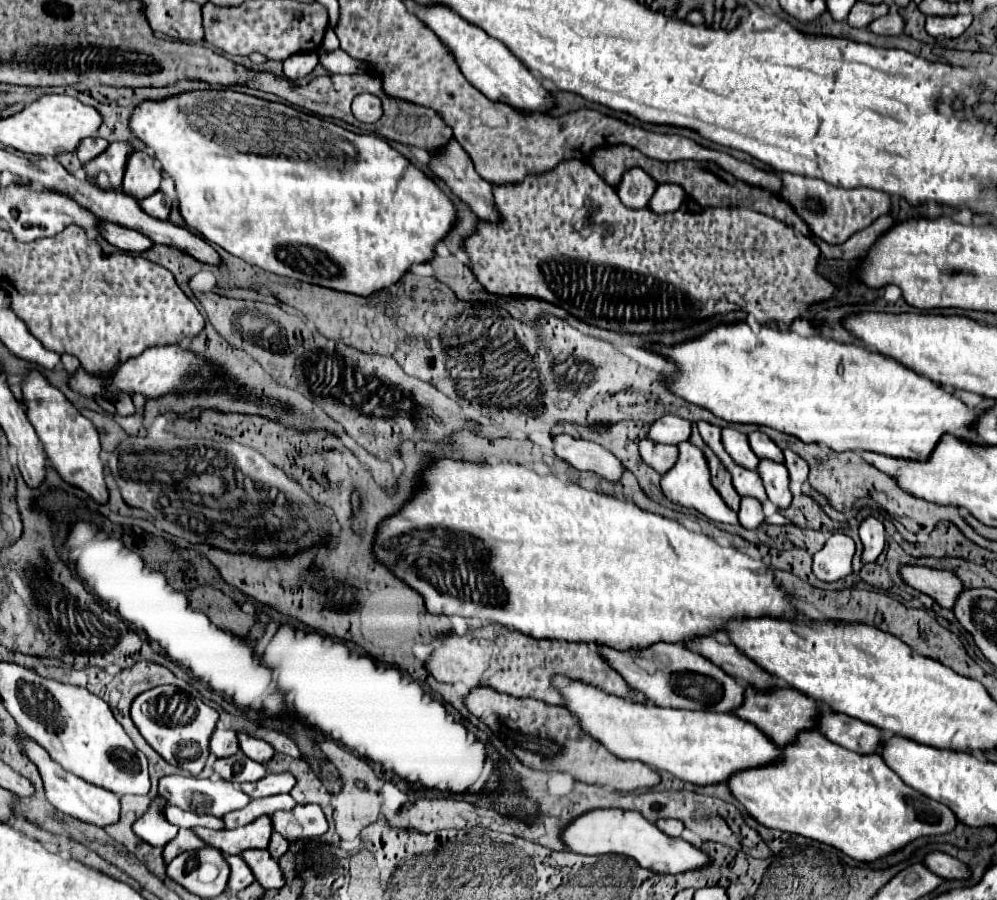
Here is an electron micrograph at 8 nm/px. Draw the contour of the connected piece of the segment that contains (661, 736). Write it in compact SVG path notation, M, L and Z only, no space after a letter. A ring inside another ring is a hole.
M552 675L550 683L554 683L554 689L562 695L564 707L578 719L578 725L582 725L582 731L602 741L610 753L620 759L642 761L652 769L668 771L682 781L696 785L724 783L736 771L760 767L780 757L778 745L766 739L766 735L762 735L752 723L730 713L634 703L566 675Z

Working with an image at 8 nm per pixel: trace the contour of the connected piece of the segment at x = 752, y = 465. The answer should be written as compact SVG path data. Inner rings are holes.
M732 427L722 429L722 445L726 449L726 453L734 459L734 463L738 463L744 469L754 471L760 463L760 459L754 455L754 451L748 445L748 437Z

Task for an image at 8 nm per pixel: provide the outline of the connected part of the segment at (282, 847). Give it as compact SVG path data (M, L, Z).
M274 833L272 837L270 837L270 847L268 847L268 851L270 851L270 855L274 857L274 859L278 859L284 851L288 849L288 841L282 837L282 835L278 835L278 833Z

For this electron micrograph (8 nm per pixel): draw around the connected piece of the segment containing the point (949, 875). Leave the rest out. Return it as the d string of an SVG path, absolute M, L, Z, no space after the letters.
M942 851L928 853L924 857L924 865L944 879L964 879L964 877L968 877L968 867L962 861L952 859L950 855L946 855Z

